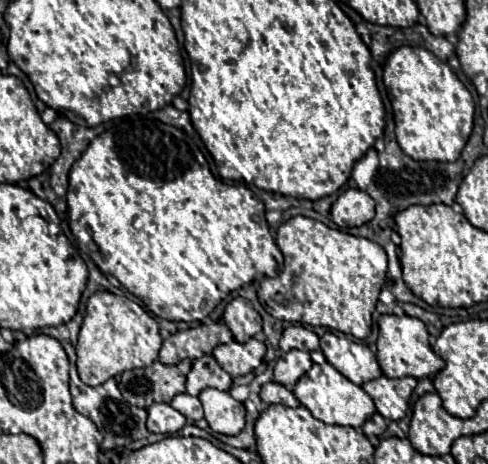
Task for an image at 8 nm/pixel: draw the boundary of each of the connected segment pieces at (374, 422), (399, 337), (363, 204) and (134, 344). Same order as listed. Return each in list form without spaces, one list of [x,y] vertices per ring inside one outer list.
[[[374,414],[370,420],[364,422],[362,432],[364,432],[368,438],[378,438],[378,436],[384,434],[386,428],[388,428],[388,422],[386,422],[380,414]]]
[[[384,314],[380,318],[380,334],[376,340],[378,346],[378,364],[388,378],[406,378],[412,376],[416,380],[420,378],[430,378],[436,376],[444,368],[444,360],[434,354],[430,346],[430,334],[424,326],[422,320],[412,318],[412,316],[394,316],[394,314]]]
[[[346,190],[334,202],[330,216],[340,228],[356,228],[374,218],[374,200],[362,190]]]
[[[98,290],[90,296],[86,306],[86,318],[80,328],[76,354],[78,354],[78,374],[88,386],[100,386],[108,378],[122,374],[124,370],[148,368],[158,360],[162,346],[162,336],[158,322],[134,300],[126,296],[116,296],[106,290]]]

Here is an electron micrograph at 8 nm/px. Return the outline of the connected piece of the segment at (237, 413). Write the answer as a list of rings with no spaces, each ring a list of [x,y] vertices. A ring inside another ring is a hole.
[[[206,388],[200,392],[198,398],[204,406],[204,418],[214,432],[228,436],[242,432],[246,424],[246,408],[242,402],[234,400],[230,392]]]

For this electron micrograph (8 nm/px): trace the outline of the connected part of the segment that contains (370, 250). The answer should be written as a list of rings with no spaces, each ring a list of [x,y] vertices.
[[[304,216],[282,222],[276,230],[276,244],[284,254],[284,270],[276,278],[262,280],[258,298],[264,310],[286,322],[326,326],[360,340],[366,338],[388,272],[384,248]]]

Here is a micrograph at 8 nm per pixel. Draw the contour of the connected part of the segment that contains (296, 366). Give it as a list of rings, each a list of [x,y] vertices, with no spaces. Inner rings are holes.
[[[290,350],[278,358],[274,368],[274,380],[282,386],[292,388],[312,366],[310,354],[302,350]]]

